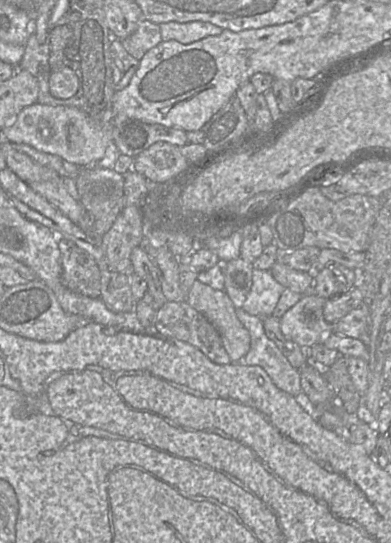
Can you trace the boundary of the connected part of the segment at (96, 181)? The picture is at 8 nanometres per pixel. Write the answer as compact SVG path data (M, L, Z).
M80 168L75 178L80 201L93 218L92 237L102 241L125 206L124 175L113 168Z

